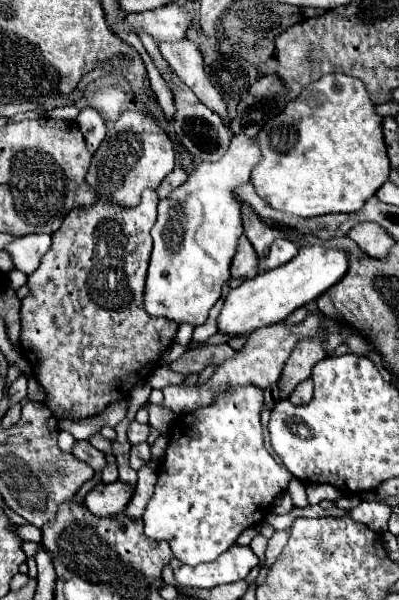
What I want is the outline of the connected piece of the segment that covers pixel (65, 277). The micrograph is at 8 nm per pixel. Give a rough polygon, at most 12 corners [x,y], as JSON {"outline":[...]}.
{"outline":[[157,191],[65,215],[21,301],[57,419],[149,377]]}

